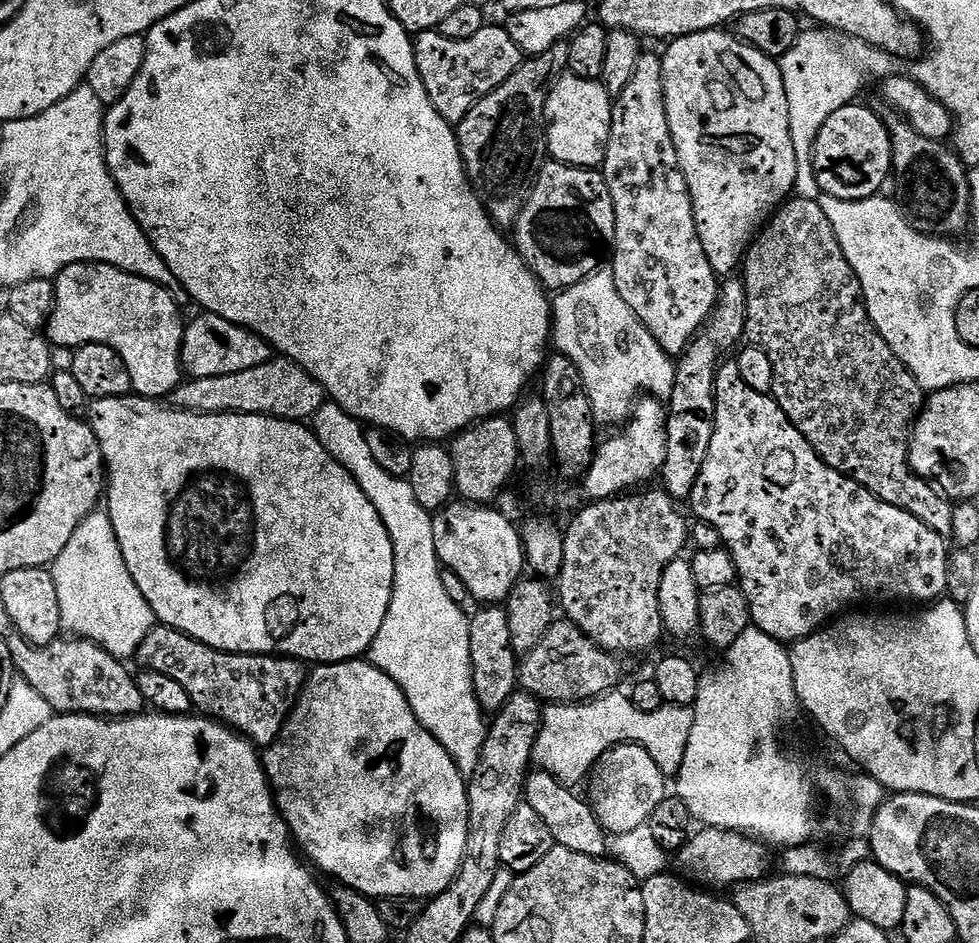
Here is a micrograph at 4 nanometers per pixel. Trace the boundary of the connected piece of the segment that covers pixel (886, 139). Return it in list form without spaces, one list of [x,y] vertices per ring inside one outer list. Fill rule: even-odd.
[[[860,102],[848,104],[842,110],[830,114],[818,134],[816,143],[812,146],[814,154],[814,174],[818,178],[821,193],[843,200],[868,200],[881,191],[884,183],[889,183],[892,176],[892,135],[888,133],[888,125],[879,120],[868,108],[863,108]]]

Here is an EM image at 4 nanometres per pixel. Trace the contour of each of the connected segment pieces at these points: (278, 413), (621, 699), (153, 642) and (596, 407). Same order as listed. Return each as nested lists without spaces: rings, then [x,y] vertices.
[[[273,358],[262,366],[242,370],[239,374],[222,374],[222,378],[185,379],[173,390],[170,400],[185,412],[241,412],[308,422],[326,402],[326,393],[301,364],[287,358]]]
[[[620,690],[597,697],[582,704],[553,704],[544,709],[543,726],[540,729],[534,762],[537,767],[554,774],[568,787],[575,787],[583,777],[591,773],[593,765],[602,754],[619,744],[640,744],[658,762],[658,770],[666,778],[679,773],[682,758],[686,758],[686,742],[690,742],[690,730],[694,726],[692,708],[665,706],[653,712],[643,712]]]
[[[163,626],[152,628],[150,634],[142,638],[142,646],[138,646],[134,660],[141,664],[141,669],[170,674],[170,678],[175,678],[185,688],[186,694],[190,694],[193,709],[197,713],[235,730],[256,746],[273,744],[280,737],[280,731],[288,723],[288,715],[296,707],[300,691],[310,675],[305,661],[294,660],[291,656],[253,656],[251,652],[223,652],[190,638],[185,632]]]
[[[601,266],[582,282],[557,291],[551,306],[555,351],[578,366],[597,425],[623,425],[631,417],[638,398],[645,394],[666,398],[672,393],[676,377],[673,357],[667,356],[638,314],[626,306],[618,286],[614,286],[611,267]]]

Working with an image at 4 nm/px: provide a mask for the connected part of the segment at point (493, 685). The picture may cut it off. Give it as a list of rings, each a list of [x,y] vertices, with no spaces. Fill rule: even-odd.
[[[480,606],[476,613],[471,613],[470,626],[470,662],[472,663],[472,681],[476,691],[476,700],[485,713],[495,714],[512,695],[518,691],[518,657],[510,642],[510,618],[504,606]]]

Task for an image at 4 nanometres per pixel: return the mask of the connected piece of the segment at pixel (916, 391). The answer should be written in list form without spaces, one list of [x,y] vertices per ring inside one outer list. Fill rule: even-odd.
[[[799,198],[789,199],[776,209],[768,223],[760,229],[751,248],[748,249],[742,261],[742,279],[746,286],[746,302],[748,303],[748,317],[744,319],[744,330],[749,345],[766,350],[770,362],[774,366],[774,386],[771,395],[782,406],[786,418],[798,431],[810,442],[814,451],[827,462],[831,468],[843,472],[851,480],[857,480],[866,490],[870,490],[882,502],[890,502],[890,506],[898,506],[898,510],[906,510],[914,514],[926,526],[945,538],[951,537],[954,526],[954,504],[949,500],[937,485],[923,480],[921,476],[912,471],[908,461],[908,446],[912,442],[912,425],[924,406],[926,393],[918,386],[914,374],[906,370],[906,366],[886,346],[882,334],[872,324],[868,316],[868,307],[864,304],[864,291],[860,285],[860,279],[854,274],[838,238],[834,234],[834,226],[830,226],[830,218],[826,218],[826,210],[822,210],[819,200],[802,200]]]

